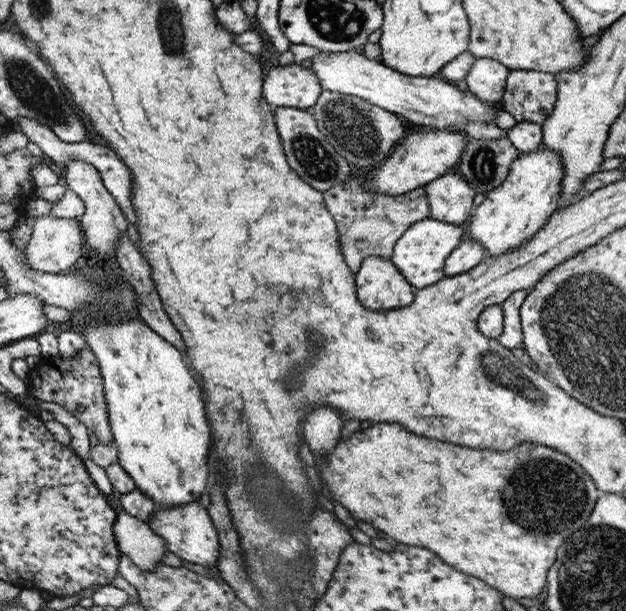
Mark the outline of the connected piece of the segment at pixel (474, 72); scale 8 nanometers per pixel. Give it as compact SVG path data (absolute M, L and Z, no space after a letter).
M477 58L466 74L468 92L484 102L499 104L510 70L493 58Z

